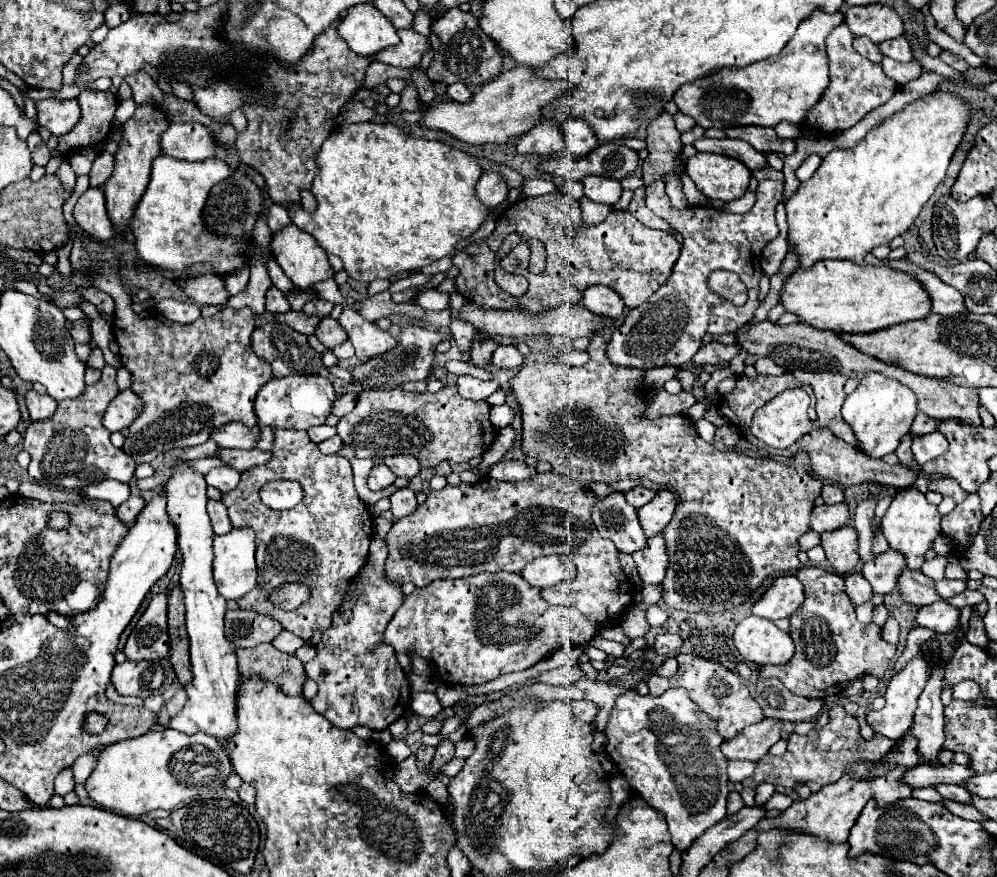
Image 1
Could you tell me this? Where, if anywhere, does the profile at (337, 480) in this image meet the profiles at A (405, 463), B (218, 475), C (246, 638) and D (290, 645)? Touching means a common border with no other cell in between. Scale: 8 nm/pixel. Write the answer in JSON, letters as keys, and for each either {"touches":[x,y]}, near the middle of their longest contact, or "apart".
{"A":"apart","B":{"touches":[236,486]},"C":{"touches":[264,614]},"D":{"touches":[295,634]}}

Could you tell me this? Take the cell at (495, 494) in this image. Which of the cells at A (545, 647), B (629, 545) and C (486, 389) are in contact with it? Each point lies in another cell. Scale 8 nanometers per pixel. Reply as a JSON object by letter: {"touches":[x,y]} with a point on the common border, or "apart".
{"A":{"touches":[469,576]},"B":{"touches":[597,529]},"C":"apart"}

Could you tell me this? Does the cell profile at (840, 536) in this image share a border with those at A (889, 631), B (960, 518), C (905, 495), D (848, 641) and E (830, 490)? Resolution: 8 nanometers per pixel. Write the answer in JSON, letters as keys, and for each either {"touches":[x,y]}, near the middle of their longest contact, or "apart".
{"A":"apart","B":"apart","C":"apart","D":{"touches":[834,571]},"E":"apart"}

